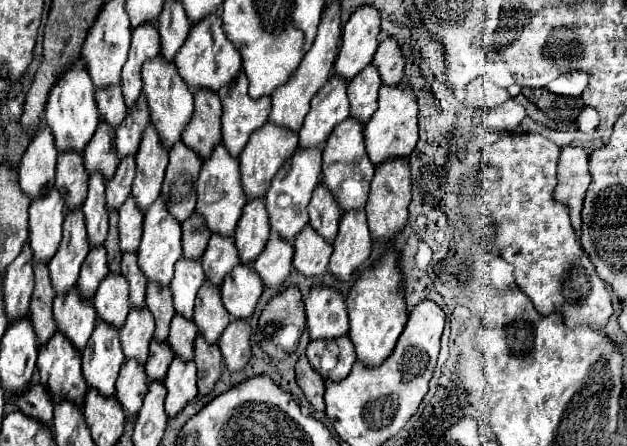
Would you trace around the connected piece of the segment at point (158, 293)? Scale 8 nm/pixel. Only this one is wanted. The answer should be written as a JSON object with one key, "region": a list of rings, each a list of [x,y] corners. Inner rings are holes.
{"region":[[[147,286],[147,308],[155,316],[155,338],[159,342],[167,340],[169,336],[169,324],[175,314],[173,308],[173,294],[171,290],[159,290],[159,286]]]}

